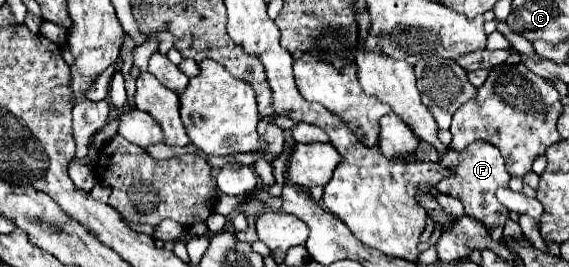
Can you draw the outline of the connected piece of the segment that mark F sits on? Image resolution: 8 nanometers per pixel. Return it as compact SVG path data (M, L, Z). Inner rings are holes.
M475 142L475 144L469 144L465 150L461 150L458 159L459 165L451 168L453 180L441 180L435 188L453 198L459 198L465 206L465 214L483 222L487 228L491 228L491 230L497 226L503 228L505 222L509 220L509 210L503 204L499 204L499 200L495 198L495 190L499 186L507 186L507 182L511 180L511 176L505 170L503 156L499 154L499 150L493 144Z

